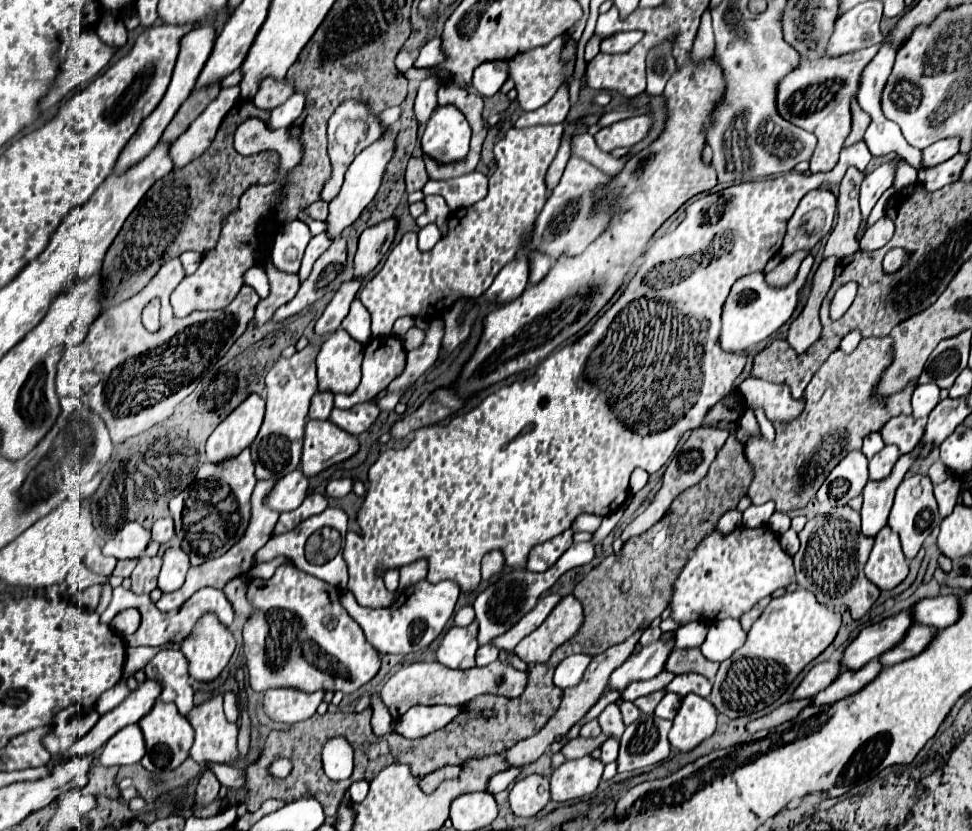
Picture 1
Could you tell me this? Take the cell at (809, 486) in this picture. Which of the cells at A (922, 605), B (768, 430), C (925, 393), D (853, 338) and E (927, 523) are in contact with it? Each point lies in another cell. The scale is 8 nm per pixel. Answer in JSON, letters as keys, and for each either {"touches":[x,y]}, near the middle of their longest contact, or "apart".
{"A":"apart","B":{"touches":[774,437]},"C":{"touches":[910,399]},"D":{"touches":[852,351]},"E":"apart"}

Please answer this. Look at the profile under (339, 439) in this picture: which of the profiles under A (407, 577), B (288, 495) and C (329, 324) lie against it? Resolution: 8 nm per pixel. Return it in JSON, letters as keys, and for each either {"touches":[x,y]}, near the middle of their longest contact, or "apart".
{"A":"apart","B":{"touches":[303,472]},"C":"apart"}

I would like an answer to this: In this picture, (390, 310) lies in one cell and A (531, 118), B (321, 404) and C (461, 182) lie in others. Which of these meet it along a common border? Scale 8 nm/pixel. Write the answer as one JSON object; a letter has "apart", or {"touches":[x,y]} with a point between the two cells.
{"A":{"touches":[538,124]},"B":"apart","C":{"touches":[478,201]}}

